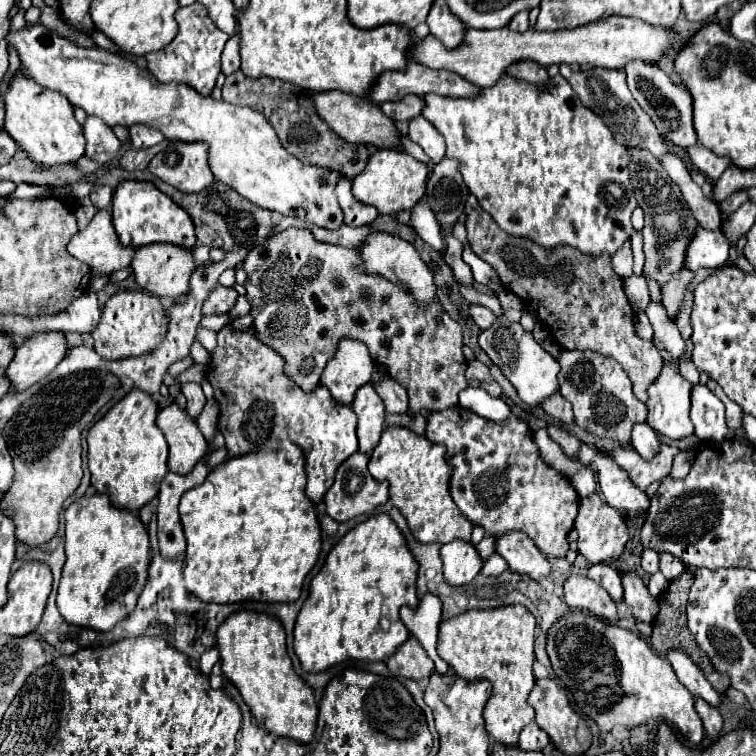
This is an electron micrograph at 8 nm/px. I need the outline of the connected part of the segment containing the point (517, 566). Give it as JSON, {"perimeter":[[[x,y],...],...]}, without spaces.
{"perimeter":[[[506,535],[504,539],[496,539],[496,551],[506,559],[510,571],[530,577],[536,583],[542,583],[544,577],[552,575],[548,559],[536,549],[532,539],[524,535]]]}

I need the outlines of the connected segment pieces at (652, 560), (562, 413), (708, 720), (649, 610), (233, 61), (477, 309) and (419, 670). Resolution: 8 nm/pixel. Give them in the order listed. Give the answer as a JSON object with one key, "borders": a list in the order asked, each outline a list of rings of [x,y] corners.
{"borders":[[[[644,549],[642,553],[642,569],[648,575],[654,575],[658,571],[658,553],[652,549]]],[[[552,395],[552,399],[548,399],[548,403],[542,405],[542,409],[556,421],[556,423],[564,423],[570,425],[574,423],[574,415],[572,415],[572,405],[560,395]]],[[[696,699],[696,711],[698,711],[698,715],[700,715],[702,723],[704,723],[706,735],[716,739],[720,735],[720,731],[722,731],[722,723],[724,723],[720,713],[712,705],[704,703],[704,699]]],[[[622,573],[622,585],[624,585],[624,603],[632,609],[634,619],[654,623],[658,615],[658,599],[648,593],[644,581],[638,579],[634,573]]],[[[234,35],[228,39],[224,53],[222,53],[222,73],[224,75],[230,75],[240,69],[240,53],[238,51],[240,51],[240,37]]],[[[470,305],[470,313],[472,313],[472,319],[476,321],[476,325],[480,329],[488,329],[496,321],[496,315],[490,309],[482,307],[482,305]]],[[[412,637],[388,657],[386,665],[394,675],[402,675],[414,681],[428,679],[434,673],[434,663],[428,659],[420,643],[416,643]]]]}

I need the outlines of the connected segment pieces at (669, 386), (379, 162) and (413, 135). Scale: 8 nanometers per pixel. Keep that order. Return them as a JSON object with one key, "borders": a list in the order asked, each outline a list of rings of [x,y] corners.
{"borders":[[[[670,365],[648,389],[648,425],[670,439],[694,435],[690,421],[690,383]]],[[[378,149],[368,167],[352,179],[352,195],[366,205],[376,207],[384,215],[394,215],[418,205],[424,197],[424,187],[428,181],[428,165],[416,161],[400,149]]],[[[422,115],[410,119],[408,137],[426,151],[426,155],[432,159],[432,163],[440,163],[444,159],[444,153],[446,153],[444,137]]]]}

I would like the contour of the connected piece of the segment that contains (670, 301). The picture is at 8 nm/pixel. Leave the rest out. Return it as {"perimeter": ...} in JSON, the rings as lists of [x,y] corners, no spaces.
{"perimeter":[[[686,271],[678,277],[674,277],[670,283],[666,283],[666,287],[662,289],[662,301],[664,301],[664,309],[668,311],[668,317],[674,319],[678,307],[680,307],[680,301],[682,301],[682,295],[684,295],[684,289],[688,285],[688,281],[692,279],[692,271]]]}

